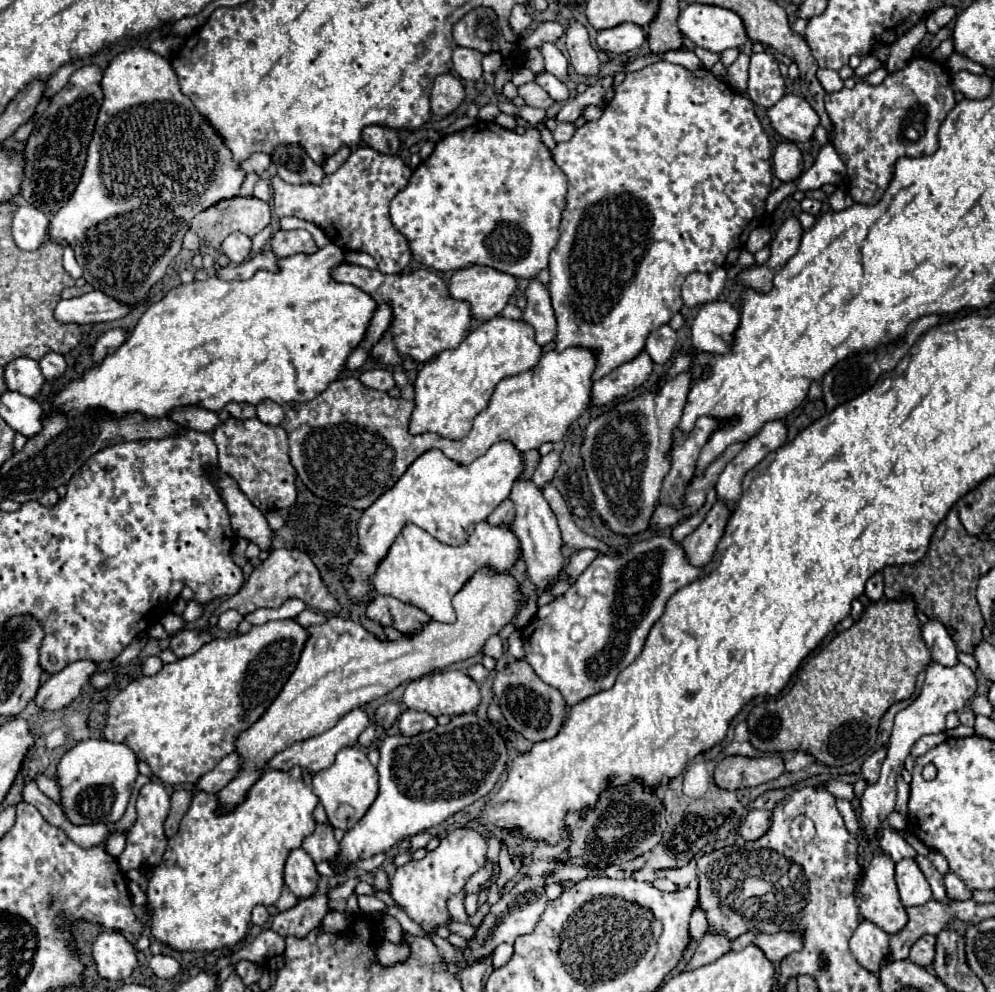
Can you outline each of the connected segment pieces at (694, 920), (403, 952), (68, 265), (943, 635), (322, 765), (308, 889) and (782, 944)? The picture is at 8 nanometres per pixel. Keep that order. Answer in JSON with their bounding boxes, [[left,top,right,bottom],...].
[[690,905,708,939],[376,941,408,965],[64,245,82,279],[922,619,958,667],[266,709,370,773],[284,849,320,899],[730,933,802,963]]

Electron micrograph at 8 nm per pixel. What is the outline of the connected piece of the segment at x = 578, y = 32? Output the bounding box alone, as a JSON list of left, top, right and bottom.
[566,21,598,77]

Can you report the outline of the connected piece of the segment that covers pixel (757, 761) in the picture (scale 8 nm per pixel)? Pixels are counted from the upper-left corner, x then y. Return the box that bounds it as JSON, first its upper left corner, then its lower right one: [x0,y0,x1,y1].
[714,755,784,791]

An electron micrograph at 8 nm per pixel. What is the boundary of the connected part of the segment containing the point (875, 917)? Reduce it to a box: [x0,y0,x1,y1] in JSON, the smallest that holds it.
[858,853,908,935]

